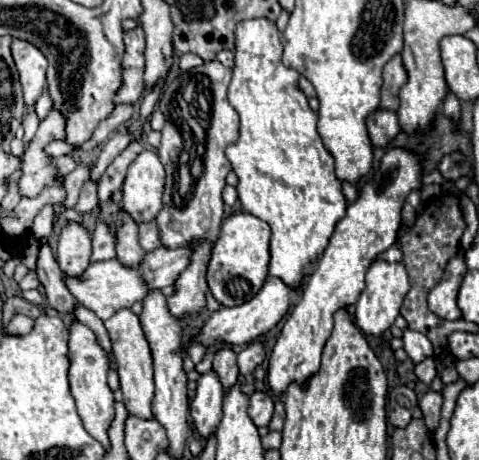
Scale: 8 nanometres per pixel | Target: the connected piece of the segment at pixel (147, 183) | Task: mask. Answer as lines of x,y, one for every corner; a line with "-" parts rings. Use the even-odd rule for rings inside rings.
143,150
135,158
135,162
129,166
127,176
125,176
125,184
123,184
123,208
125,208
125,212
131,214
131,218
137,224
155,220
155,216
163,208
163,204
161,204
163,184
165,184
165,170
163,170
163,164
159,162
159,156
151,150

